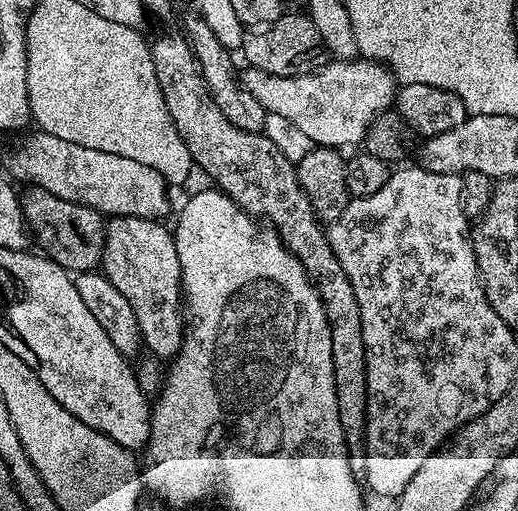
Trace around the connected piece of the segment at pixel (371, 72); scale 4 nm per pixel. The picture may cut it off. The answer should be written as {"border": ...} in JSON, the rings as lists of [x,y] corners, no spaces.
{"border":[[[328,60],[324,67],[313,69],[311,72],[290,76],[274,76],[270,72],[262,72],[251,68],[245,69],[245,74],[239,75],[238,81],[262,104],[269,115],[285,118],[300,134],[309,138],[309,143],[318,146],[345,148],[344,146],[359,147],[363,143],[370,124],[385,110],[393,105],[398,89],[397,79],[391,70],[378,62],[367,60]]]}

